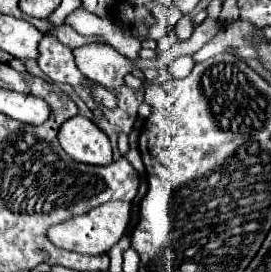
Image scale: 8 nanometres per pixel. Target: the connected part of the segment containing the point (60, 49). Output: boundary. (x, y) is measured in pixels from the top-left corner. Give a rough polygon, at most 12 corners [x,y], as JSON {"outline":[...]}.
{"outline":[[54,36],[38,46],[38,66],[54,82],[84,84],[72,50]]}

